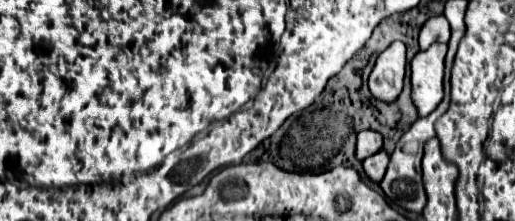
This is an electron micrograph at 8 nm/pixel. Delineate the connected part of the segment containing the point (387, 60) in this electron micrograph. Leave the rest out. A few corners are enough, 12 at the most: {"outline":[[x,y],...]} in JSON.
{"outline":[[394,41],[378,55],[368,87],[384,103],[398,99],[406,47]]}

